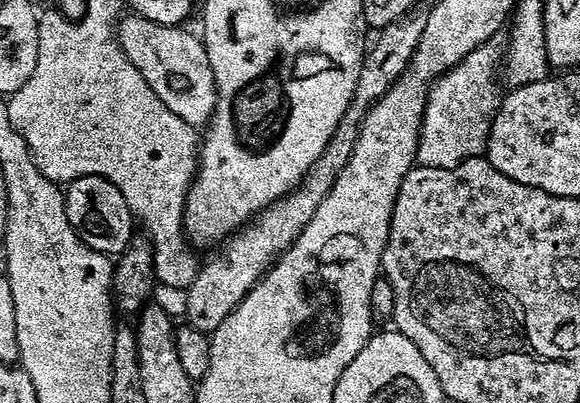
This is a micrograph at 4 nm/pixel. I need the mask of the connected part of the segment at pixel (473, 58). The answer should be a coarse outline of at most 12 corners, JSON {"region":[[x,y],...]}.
{"region":[[489,41],[432,84],[419,166],[485,154],[502,51]]}

